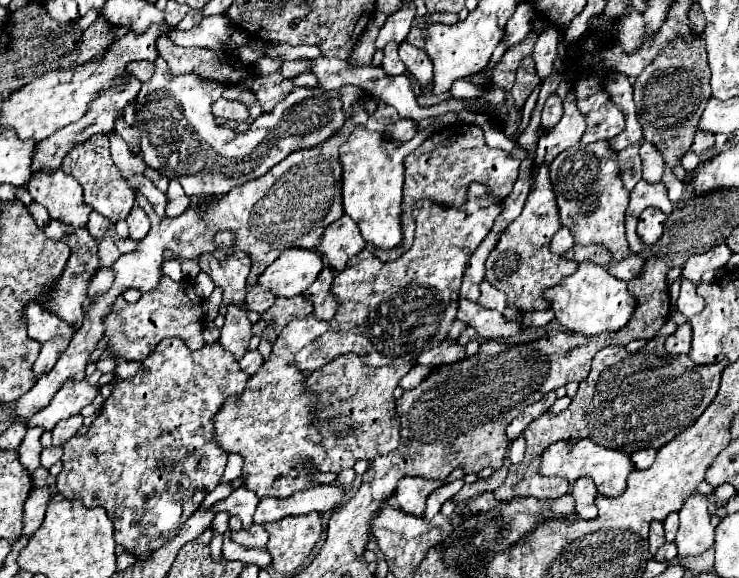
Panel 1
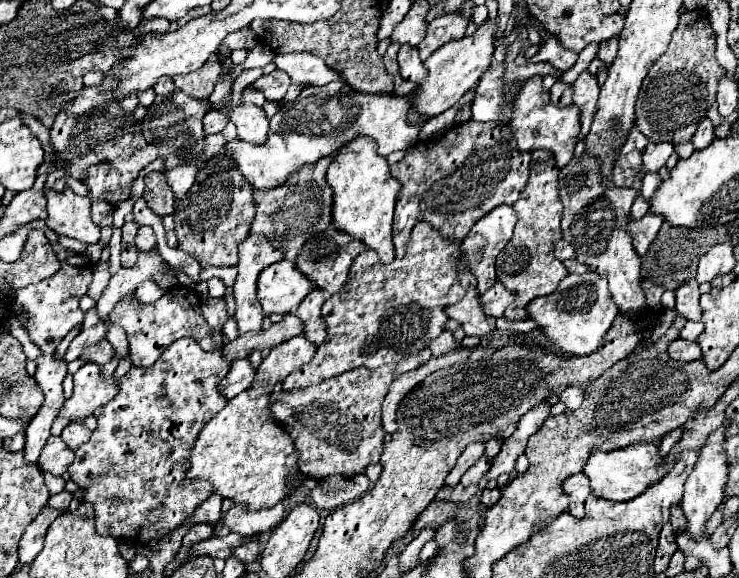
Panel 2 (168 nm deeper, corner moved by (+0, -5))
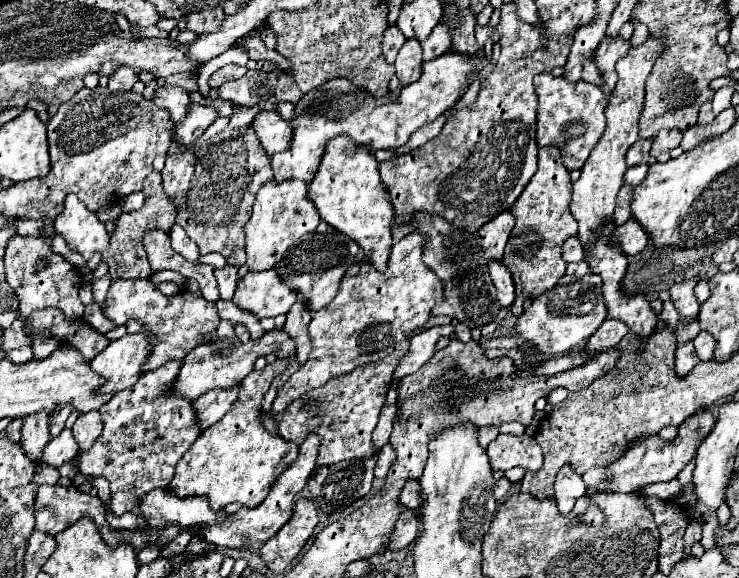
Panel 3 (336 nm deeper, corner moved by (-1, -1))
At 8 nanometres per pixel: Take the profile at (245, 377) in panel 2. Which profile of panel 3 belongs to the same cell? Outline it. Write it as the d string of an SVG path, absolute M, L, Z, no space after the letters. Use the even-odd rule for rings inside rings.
M235 384L231 388L213 388L211 392L205 392L197 402L195 402L195 410L197 410L197 418L199 426L205 430L211 424L215 424L219 418L223 418L223 414L231 408L231 404L235 404L237 396L239 396L239 388L241 384Z

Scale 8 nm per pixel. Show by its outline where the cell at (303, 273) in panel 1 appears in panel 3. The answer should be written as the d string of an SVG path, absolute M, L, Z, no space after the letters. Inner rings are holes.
M269 268L263 272L247 272L237 282L233 302L257 318L265 318L287 314L297 302L297 296L279 280L275 268Z

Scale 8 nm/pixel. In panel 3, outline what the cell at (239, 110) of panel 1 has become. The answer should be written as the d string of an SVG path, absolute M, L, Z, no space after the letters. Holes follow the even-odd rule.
M261 110L253 122L251 128L259 136L259 142L267 154L281 152L289 146L291 140L291 126L275 112L275 110Z

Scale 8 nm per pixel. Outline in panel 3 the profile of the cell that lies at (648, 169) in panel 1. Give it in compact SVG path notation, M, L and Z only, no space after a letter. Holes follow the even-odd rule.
M677 128L671 130L659 130L657 136L653 138L653 148L651 148L651 156L657 158L661 152L669 152L673 148L677 148L681 142L681 132Z

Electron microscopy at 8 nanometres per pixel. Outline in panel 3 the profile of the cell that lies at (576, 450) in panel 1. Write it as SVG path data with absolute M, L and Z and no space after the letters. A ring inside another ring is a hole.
M699 410L679 426L679 434L675 436L675 440L663 440L657 434L647 436L647 440L635 440L635 444L631 444L631 448L627 448L627 452L623 452L619 460L611 462L607 468L591 468L582 475L582 478L589 488L595 488L599 492L625 492L625 494L635 492L653 482L669 482L677 478L683 466L695 456L699 444L711 432L713 426L715 426L713 414L709 410Z

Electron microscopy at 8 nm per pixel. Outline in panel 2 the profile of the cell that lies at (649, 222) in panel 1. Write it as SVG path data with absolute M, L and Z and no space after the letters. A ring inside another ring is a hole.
M648 212L648 214L646 214L644 218L640 218L640 220L630 220L630 222L628 222L628 228L626 228L626 230L628 230L630 236L632 236L632 246L634 246L634 250L638 252L638 256L644 256L644 254L646 254L650 242L652 242L654 236L658 234L660 226L662 226L662 216L656 216L656 214L652 214L652 212Z

